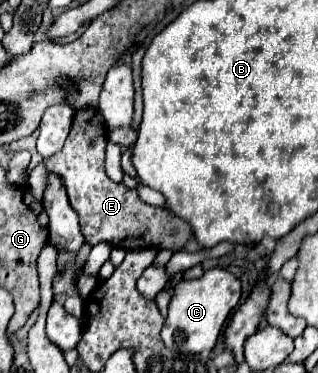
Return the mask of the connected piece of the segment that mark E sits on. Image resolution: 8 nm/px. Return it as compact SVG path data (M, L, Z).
M77 110L73 118L73 130L69 138L53 158L45 160L49 172L63 178L69 202L79 214L81 232L85 242L91 246L99 242L109 242L113 248L137 250L137 248L169 248L173 252L181 250L183 244L193 236L191 226L181 218L175 218L173 212L145 204L135 190L129 190L125 184L115 184L105 176L105 122L101 122L101 112Z

